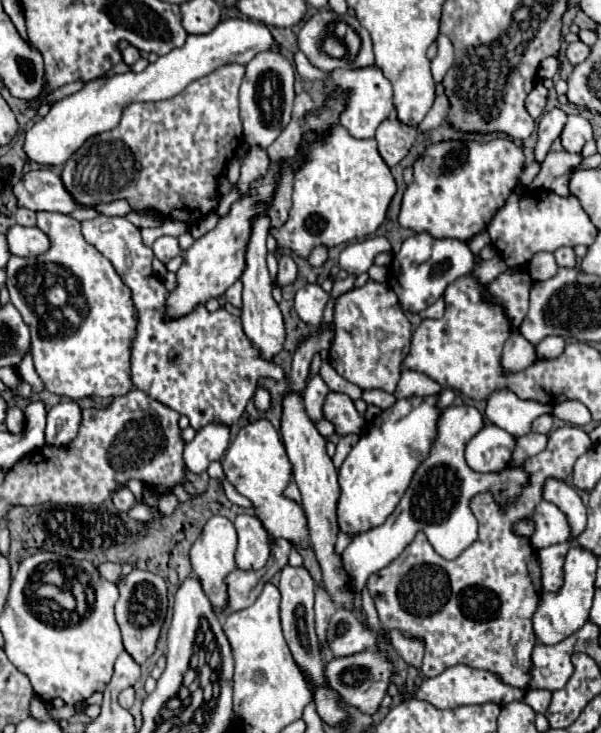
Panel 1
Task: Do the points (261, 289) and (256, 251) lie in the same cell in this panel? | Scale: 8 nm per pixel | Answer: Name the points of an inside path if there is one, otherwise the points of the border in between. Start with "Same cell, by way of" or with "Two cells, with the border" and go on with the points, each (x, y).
Same cell, by way of (253, 285)

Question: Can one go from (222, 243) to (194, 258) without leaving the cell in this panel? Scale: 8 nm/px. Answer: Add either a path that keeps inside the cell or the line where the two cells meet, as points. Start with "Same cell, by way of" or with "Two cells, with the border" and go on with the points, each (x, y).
Same cell, by way of (208, 253)

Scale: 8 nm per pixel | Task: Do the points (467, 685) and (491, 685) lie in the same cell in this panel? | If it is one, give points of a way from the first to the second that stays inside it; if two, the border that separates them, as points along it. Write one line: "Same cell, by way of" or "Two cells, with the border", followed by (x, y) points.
Same cell, by way of (479, 682)

